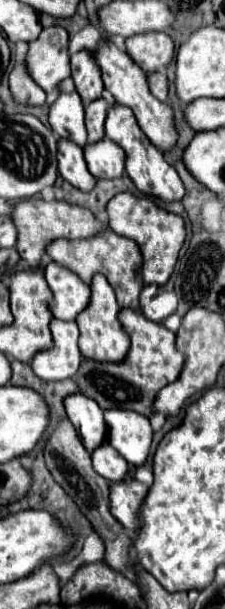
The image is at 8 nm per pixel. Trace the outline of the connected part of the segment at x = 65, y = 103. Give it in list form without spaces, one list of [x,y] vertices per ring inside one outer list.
[[[77,91],[61,93],[57,97],[57,101],[49,107],[49,125],[59,137],[73,139],[81,147],[87,143],[85,113]]]

